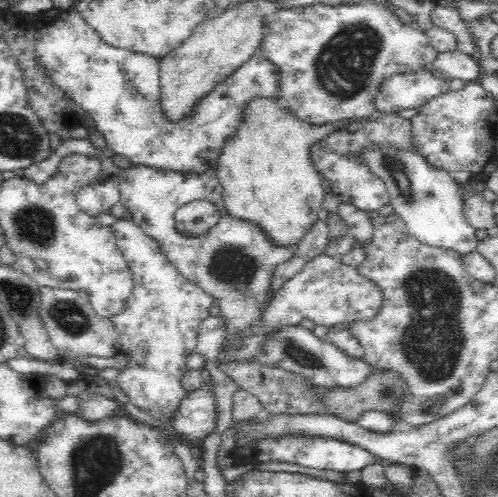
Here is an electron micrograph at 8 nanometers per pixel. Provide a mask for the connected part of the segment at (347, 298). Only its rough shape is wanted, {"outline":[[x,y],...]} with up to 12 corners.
{"outline":[[341,255],[306,262],[272,293],[245,333],[247,362],[275,328],[312,320],[328,328],[371,322],[376,282]]}

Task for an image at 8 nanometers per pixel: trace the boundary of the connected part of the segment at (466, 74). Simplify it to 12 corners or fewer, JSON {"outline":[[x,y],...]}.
{"outline":[[460,52],[437,53],[433,72],[447,81],[479,82],[476,57]]}

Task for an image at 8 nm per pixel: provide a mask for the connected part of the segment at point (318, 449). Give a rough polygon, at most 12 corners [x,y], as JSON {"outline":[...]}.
{"outline":[[286,436],[255,444],[274,462],[356,478],[380,461],[347,441]]}

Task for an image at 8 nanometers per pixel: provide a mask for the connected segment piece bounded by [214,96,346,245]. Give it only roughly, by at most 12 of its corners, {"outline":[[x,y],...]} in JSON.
{"outline":[[244,103],[214,168],[228,213],[297,244],[321,209],[311,125]]}

